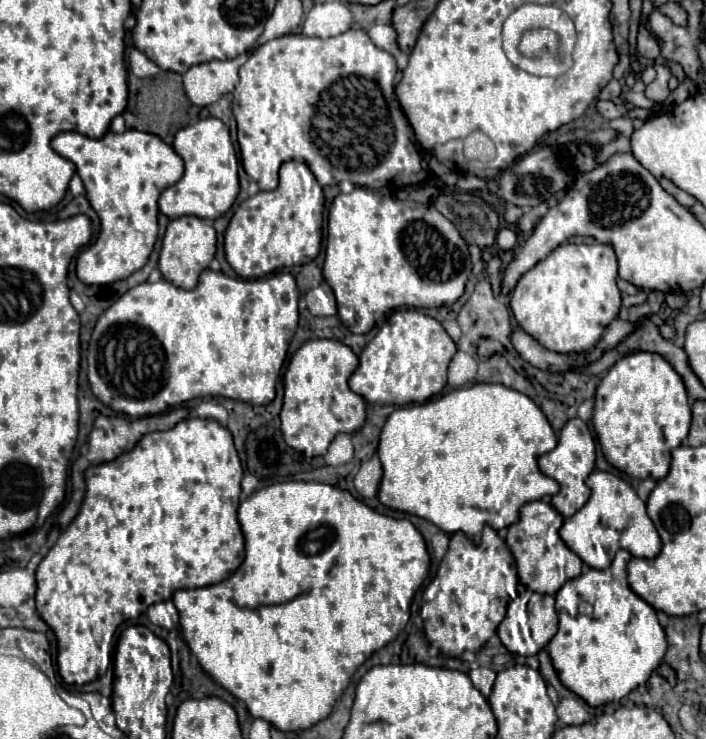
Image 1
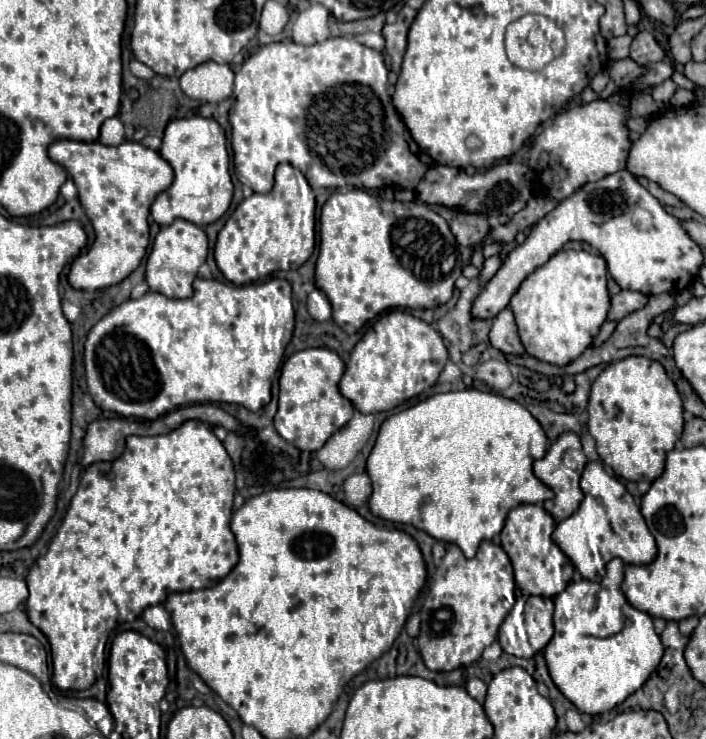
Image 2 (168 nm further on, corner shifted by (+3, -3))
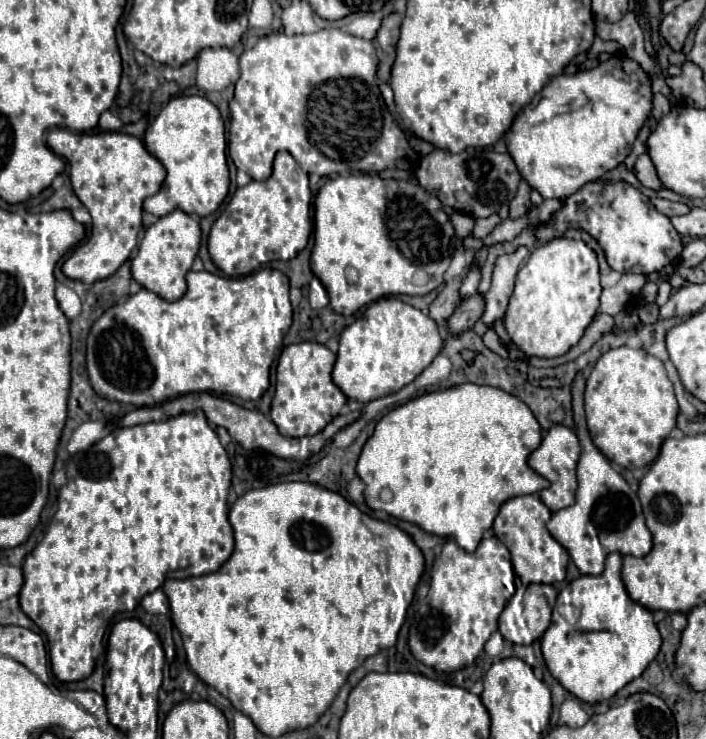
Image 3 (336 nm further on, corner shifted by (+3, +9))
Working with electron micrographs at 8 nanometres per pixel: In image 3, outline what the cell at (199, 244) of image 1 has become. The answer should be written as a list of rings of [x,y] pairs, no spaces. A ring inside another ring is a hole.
[[[174,210],[164,218],[158,218],[138,244],[136,258],[130,260],[130,274],[142,288],[156,292],[160,298],[174,302],[180,300],[186,292],[186,272],[192,268],[192,262],[200,248],[200,224],[190,214]]]

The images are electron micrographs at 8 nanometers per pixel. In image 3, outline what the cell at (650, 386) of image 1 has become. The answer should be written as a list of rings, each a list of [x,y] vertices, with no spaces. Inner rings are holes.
[[[628,346],[608,350],[598,358],[586,380],[584,404],[586,404],[586,422],[592,442],[610,462],[622,468],[634,468],[634,466],[642,468],[652,464],[660,452],[664,438],[668,438],[670,430],[676,426],[676,416],[678,416],[674,386],[668,380],[662,360],[658,360],[656,356],[648,354],[642,348],[628,348]]]

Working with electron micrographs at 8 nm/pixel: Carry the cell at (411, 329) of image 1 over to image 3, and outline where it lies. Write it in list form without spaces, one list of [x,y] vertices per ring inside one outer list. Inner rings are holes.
[[[397,296],[372,302],[364,316],[340,334],[340,348],[332,370],[334,384],[356,402],[372,402],[410,384],[442,350],[436,322]]]

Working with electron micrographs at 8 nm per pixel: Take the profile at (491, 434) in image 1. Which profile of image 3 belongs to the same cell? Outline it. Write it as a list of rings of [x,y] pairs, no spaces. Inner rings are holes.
[[[462,384],[414,398],[381,418],[362,448],[356,476],[366,484],[364,498],[368,508],[384,510],[430,534],[452,538],[466,552],[474,552],[502,502],[548,488],[548,480],[528,466],[528,456],[540,446],[540,440],[540,424],[522,400],[500,388]]]

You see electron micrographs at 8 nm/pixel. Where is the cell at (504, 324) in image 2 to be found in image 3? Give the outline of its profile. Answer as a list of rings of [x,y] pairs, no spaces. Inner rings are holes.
[[[518,246],[516,252],[512,252],[512,254],[498,256],[498,260],[494,264],[494,272],[492,272],[490,290],[484,296],[486,310],[482,314],[482,320],[478,320],[474,324],[474,332],[478,336],[482,336],[486,332],[486,328],[492,326],[494,320],[504,318],[504,312],[506,312],[506,306],[508,306],[508,298],[512,296],[512,290],[514,290],[516,272],[520,270],[520,264],[528,256],[530,256],[530,250],[524,248],[524,246]]]

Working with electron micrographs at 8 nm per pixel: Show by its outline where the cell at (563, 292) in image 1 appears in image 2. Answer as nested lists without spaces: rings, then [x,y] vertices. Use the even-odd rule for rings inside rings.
[[[560,250],[556,252],[544,266],[534,270],[518,288],[518,292],[510,300],[510,308],[514,312],[520,340],[526,352],[542,362],[564,366],[578,358],[598,336],[600,326],[606,322],[610,310],[610,294],[608,294],[608,268],[606,260],[600,254],[590,254],[584,250]]]

